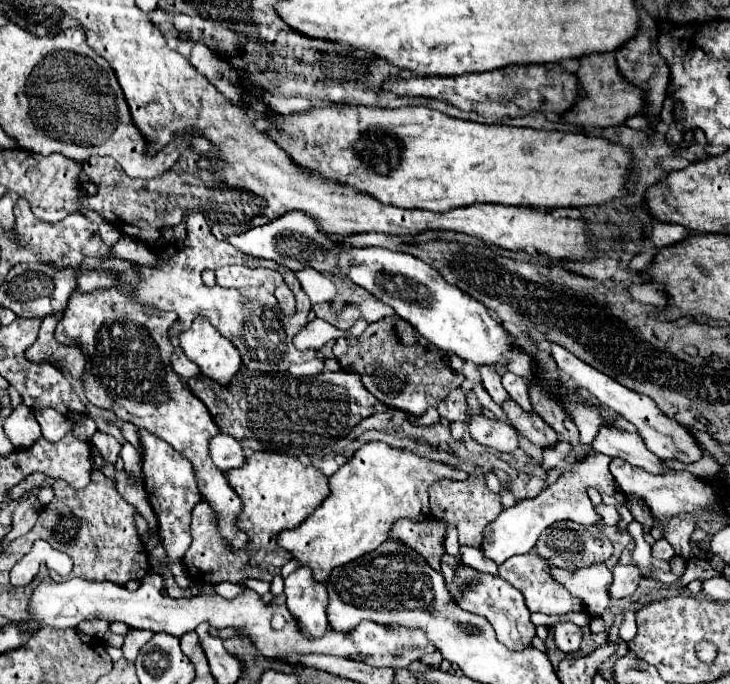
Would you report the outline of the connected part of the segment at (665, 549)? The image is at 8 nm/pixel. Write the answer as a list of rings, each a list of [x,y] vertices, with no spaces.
[[[659,539],[653,543],[653,557],[661,561],[669,561],[673,557],[673,547],[665,539]]]

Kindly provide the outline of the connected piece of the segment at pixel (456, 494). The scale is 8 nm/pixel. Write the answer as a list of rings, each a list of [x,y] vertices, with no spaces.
[[[469,477],[465,481],[445,481],[439,479],[429,485],[429,499],[431,499],[431,513],[435,519],[449,521],[459,529],[459,543],[467,547],[475,547],[481,551],[481,539],[483,539],[483,529],[497,519],[497,515],[503,511],[501,503],[501,493],[493,493],[487,487],[487,479],[481,477]]]

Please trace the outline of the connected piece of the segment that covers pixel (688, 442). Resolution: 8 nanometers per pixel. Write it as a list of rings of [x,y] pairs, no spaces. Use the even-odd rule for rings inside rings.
[[[551,343],[551,355],[553,359],[557,361],[559,369],[573,377],[577,381],[577,385],[585,391],[589,391],[589,395],[593,399],[597,399],[601,405],[605,405],[607,409],[615,411],[617,415],[621,415],[623,419],[627,419],[629,423],[635,425],[637,433],[643,437],[645,445],[649,447],[649,451],[653,451],[655,455],[659,455],[661,459],[679,459],[683,463],[691,463],[691,461],[699,461],[701,459],[701,449],[697,445],[697,441],[689,435],[689,431],[675,423],[673,419],[669,419],[665,413],[659,411],[659,407],[647,397],[647,395],[641,395],[641,393],[635,393],[635,391],[629,391],[627,387],[623,387],[621,383],[617,383],[615,379],[607,377],[605,373],[589,367],[585,361],[577,359],[571,351],[565,351],[565,347],[561,347],[559,343]]]

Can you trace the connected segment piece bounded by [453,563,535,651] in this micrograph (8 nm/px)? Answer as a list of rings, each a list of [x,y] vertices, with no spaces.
[[[465,563],[457,565],[457,571],[453,575],[453,585],[461,591],[461,599],[457,599],[457,605],[461,605],[465,611],[487,617],[487,621],[493,625],[497,633],[497,639],[501,639],[501,643],[505,643],[513,651],[519,651],[531,645],[531,639],[535,637],[535,625],[529,619],[531,611],[527,609],[525,597],[519,589],[515,589],[503,579],[495,579],[489,573],[481,573]]]

